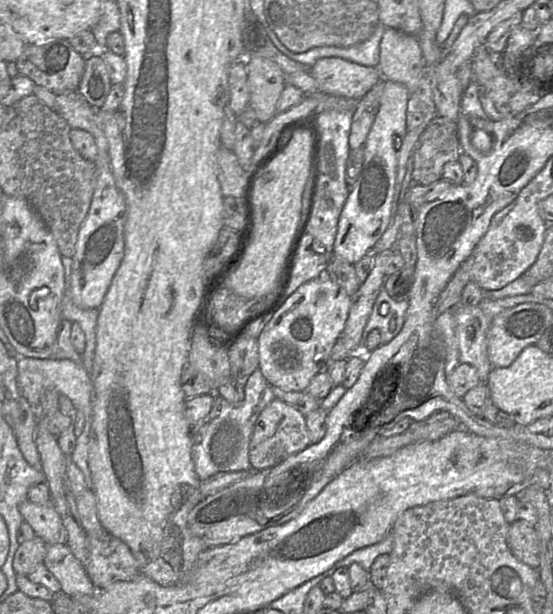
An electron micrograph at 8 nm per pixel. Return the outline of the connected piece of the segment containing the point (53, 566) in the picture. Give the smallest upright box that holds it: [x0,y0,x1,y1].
[43,544,97,596]

